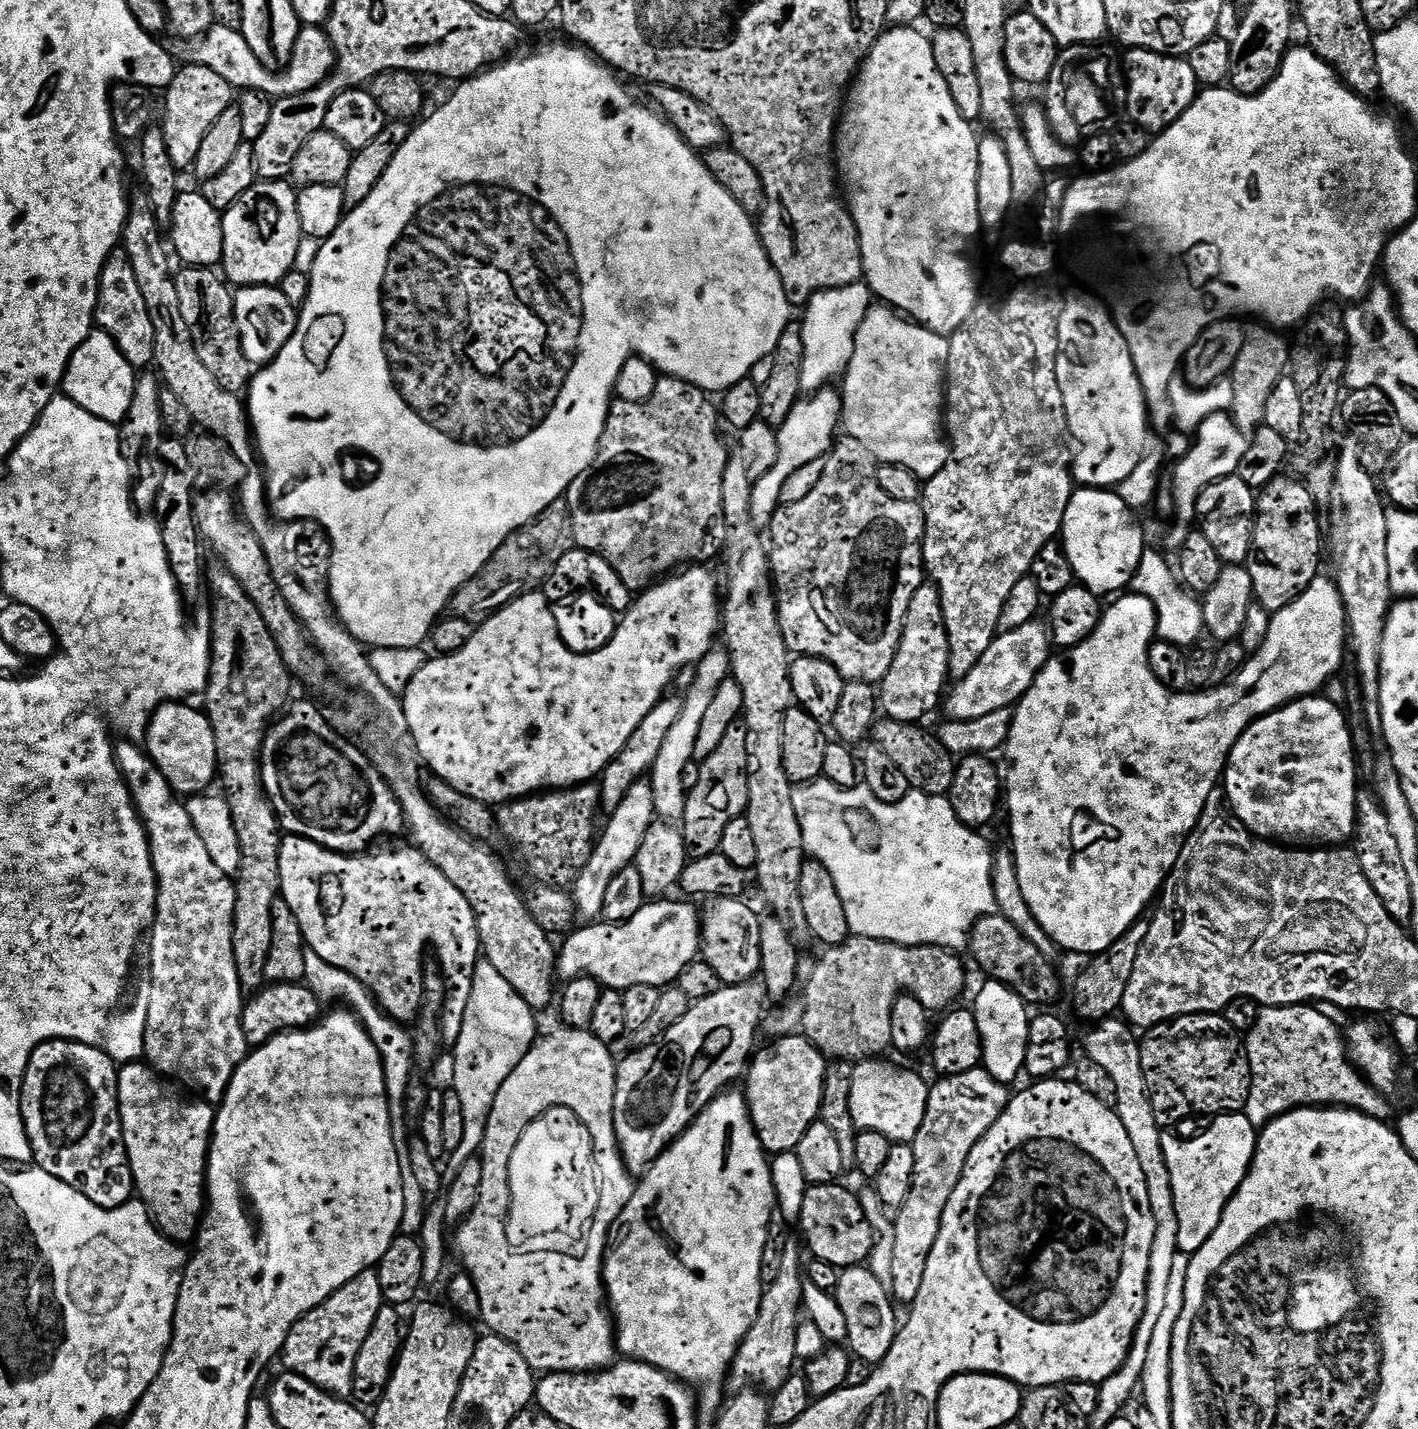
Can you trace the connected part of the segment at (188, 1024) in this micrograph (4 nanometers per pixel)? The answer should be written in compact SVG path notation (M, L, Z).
M136 744L119 745L115 753L116 762L120 765L127 781L128 787L132 789L132 799L135 800L137 809L150 833L150 843L152 845L152 858L156 865L156 878L158 881L158 898L156 899L156 921L152 923L150 929L150 940L152 936L152 985L148 988L146 1003L148 1006L148 1017L146 1018L146 1030L144 1031L144 1056L147 1063L152 1066L164 1078L173 1076L176 1080L181 1080L186 1087L195 1094L201 1101L207 1101L213 1106L219 1105L220 1101L228 1092L230 1082L238 1070L238 1066L248 1055L249 1033L242 1030L242 1014L246 1003L246 993L238 982L238 966L234 962L234 910L236 909L236 885L233 877L218 868L210 853L206 850L206 843L202 842L202 837L195 829L194 822L188 813L186 803L172 788L172 783L163 776L158 770L158 766L148 755L143 747Z

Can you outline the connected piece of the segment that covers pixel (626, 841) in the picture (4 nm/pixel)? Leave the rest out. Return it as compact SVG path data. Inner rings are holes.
M647 779L634 782L634 786L626 790L626 798L622 798L618 810L611 813L607 819L608 825L605 828L603 825L596 845L592 847L590 862L574 881L574 903L579 915L588 922L595 921L601 915L610 882L620 870L635 861L638 846L642 846L642 838L646 838L646 830L650 830L650 826L657 823L654 790L651 783Z

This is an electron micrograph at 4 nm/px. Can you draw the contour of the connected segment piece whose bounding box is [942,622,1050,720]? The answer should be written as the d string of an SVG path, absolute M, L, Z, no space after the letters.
M1040 622L1018 626L1018 630L1000 632L992 641L990 650L986 650L986 654L982 655L981 661L970 670L970 674L955 683L956 689L953 692L951 689L947 693L942 704L943 711L948 711L947 719L982 718L993 710L1012 708L1030 690L1036 675L1047 666L1050 659L1048 646L1050 647L1050 632Z

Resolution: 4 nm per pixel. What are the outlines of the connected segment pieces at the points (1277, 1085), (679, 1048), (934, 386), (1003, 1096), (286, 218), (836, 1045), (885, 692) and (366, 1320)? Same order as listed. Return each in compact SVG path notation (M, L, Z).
M1294 1004L1287 1008L1270 1008L1265 1007L1261 1011L1260 1017L1257 1018L1255 1026L1246 1032L1246 1047L1248 1052L1248 1068L1252 1072L1252 1085L1250 1086L1250 1094L1248 1095L1248 1104L1244 1107L1244 1115L1250 1118L1250 1122L1257 1130L1269 1124L1274 1118L1278 1118L1282 1114L1292 1112L1296 1108L1315 1108L1317 1106L1335 1106L1338 1108L1354 1108L1358 1112L1365 1112L1368 1116L1373 1116L1375 1120L1387 1121L1388 1115L1391 1114L1392 1108L1388 1105L1389 1097L1383 1092L1379 1092L1377 1088L1372 1087L1363 1076L1360 1075L1355 1064L1348 1059L1348 1049L1346 1047L1345 1037L1336 1029L1336 1024L1324 1012L1319 1012L1319 1007L1305 1006L1302 1004Z
M759 979L724 986L716 994L695 1001L686 1013L662 1039L644 1048L636 1048L616 1065L616 1093L614 1094L614 1130L617 1146L628 1171L636 1178L647 1172L658 1157L682 1135L706 1106L725 1091L736 1079L745 1075L754 1055L756 1031L761 1031L765 1019L764 1004L769 1003L766 986Z
M874 306L868 311L862 326L858 330L854 354L848 363L847 372L842 377L842 383L844 383L844 388L842 387L843 431L858 442L862 442L862 446L866 446L866 450L870 450L870 454L876 457L880 464L901 464L906 466L906 470L910 470L924 482L944 469L950 455L950 444L946 439L945 429L942 427L946 420L946 377L948 374L948 359L950 358L948 342L949 337L939 336L937 332L932 332L929 328L925 328L924 325L897 314L891 307Z
M982 1066L966 1070L966 1074L946 1076L937 1081L929 1087L922 1126L910 1141L914 1150L914 1178L910 1194L894 1216L896 1229L890 1292L904 1306L911 1305L914 1298L918 1298L918 1291L922 1290L926 1262L930 1262L930 1250L934 1250L934 1242L938 1242L946 1202L950 1202L950 1194L954 1194L954 1186L958 1186L962 1178L970 1150L974 1150L986 1130L998 1122L1010 1099L1009 1089L998 1083Z
M287 179L260 180L222 212L222 272L232 286L278 286L289 279L300 252L297 189Z
M849 935L846 942L833 944L825 952L828 953L813 966L808 985L802 993L804 1016L800 1019L800 1028L803 1036L833 1061L868 1062L887 1053L884 1051L889 1051L892 1042L890 1014L894 1010L894 1002L902 994L916 996L929 1013L936 1014L951 1009L964 988L964 964L956 957L959 955L953 949L940 948L937 944L906 946Z
M925 582L918 586L914 598L910 598L910 610L906 614L904 633L896 648L894 662L886 678L878 685L879 707L889 720L920 724L935 708L941 707L946 692L944 683L949 683L949 680L948 638L942 598L935 584Z
M375 1270L364 1272L346 1282L326 1302L310 1310L288 1332L282 1353L283 1367L304 1376L314 1386L325 1388L333 1396L347 1397L352 1392L352 1375L358 1354L375 1326L378 1310L385 1307L382 1285Z

